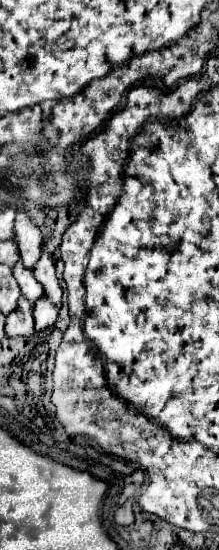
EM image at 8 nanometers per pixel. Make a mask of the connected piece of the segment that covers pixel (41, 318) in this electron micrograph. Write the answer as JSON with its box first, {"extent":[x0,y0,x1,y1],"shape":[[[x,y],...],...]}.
{"extent":[34,298,58,332],"shape":[[[40,298],[40,302],[36,302],[36,306],[34,306],[36,332],[44,332],[46,328],[50,328],[52,322],[56,322],[56,318],[58,318],[56,306],[52,308],[52,302],[44,302],[44,298]]]}

